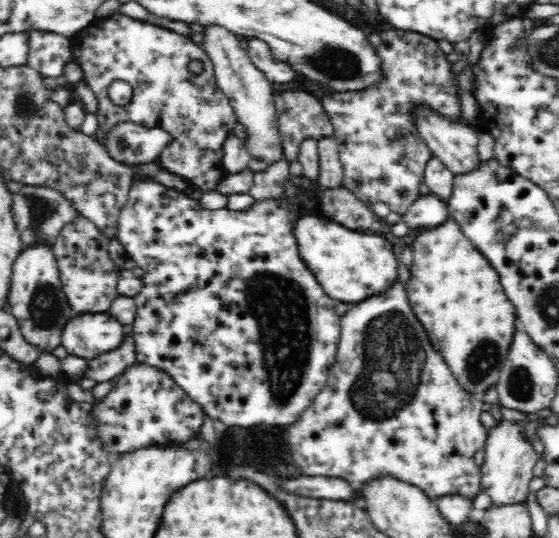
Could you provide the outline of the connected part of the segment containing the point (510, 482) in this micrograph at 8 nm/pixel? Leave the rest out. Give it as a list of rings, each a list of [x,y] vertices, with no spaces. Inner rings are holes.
[[[528,414],[522,422],[503,419],[500,424],[488,431],[486,437],[485,459],[481,465],[481,489],[486,491],[493,505],[516,505],[525,502],[528,483],[533,477],[533,469],[541,454],[537,453],[531,442],[531,431],[539,416]]]

